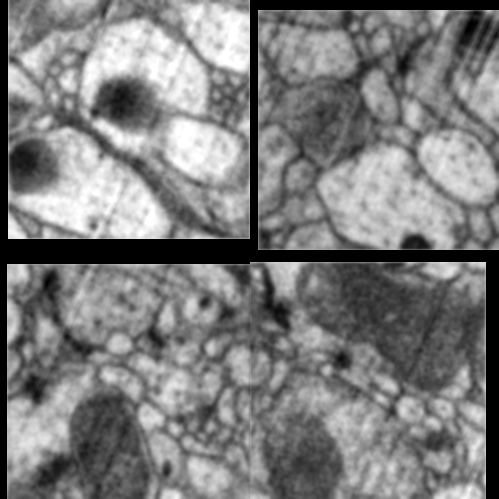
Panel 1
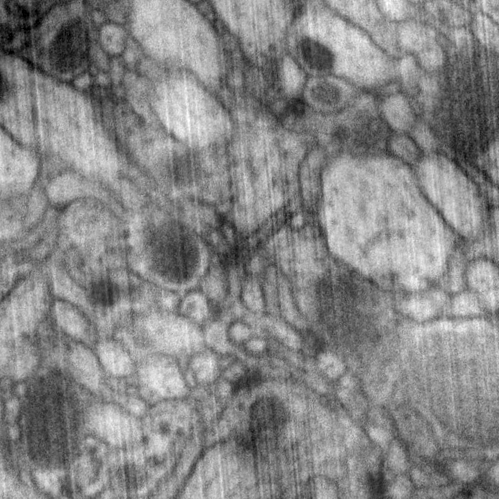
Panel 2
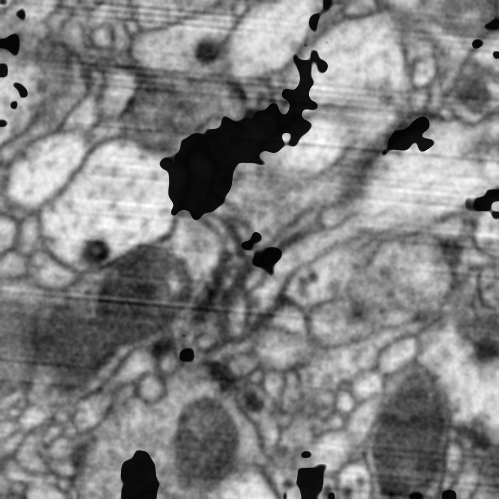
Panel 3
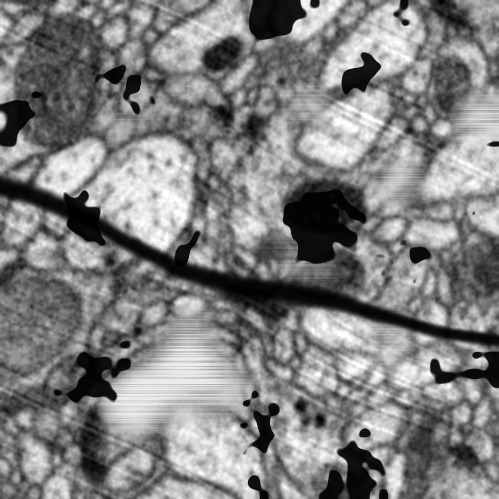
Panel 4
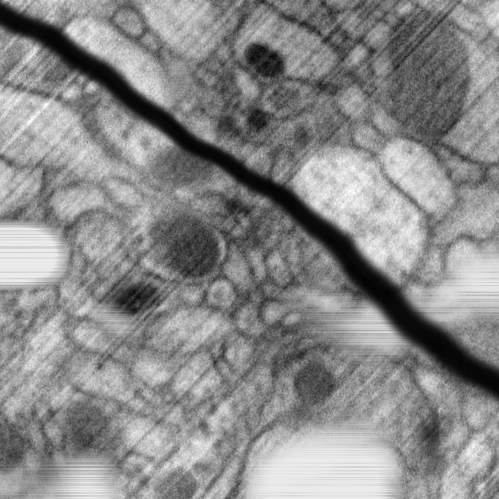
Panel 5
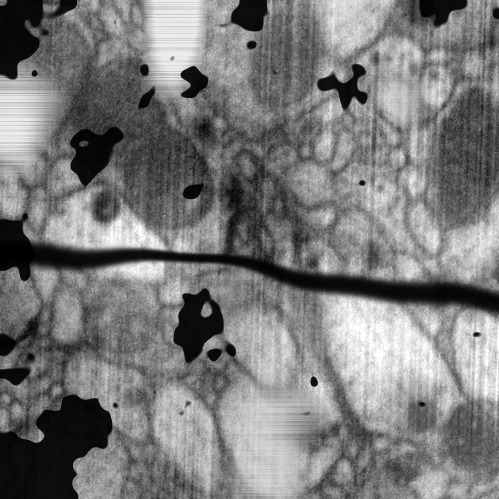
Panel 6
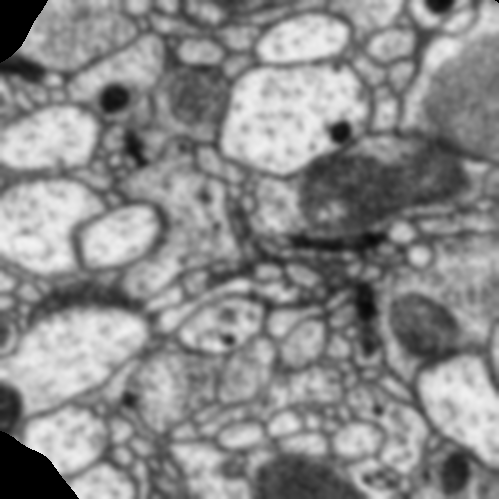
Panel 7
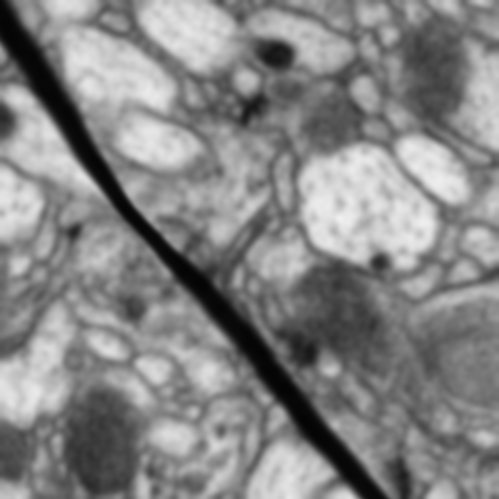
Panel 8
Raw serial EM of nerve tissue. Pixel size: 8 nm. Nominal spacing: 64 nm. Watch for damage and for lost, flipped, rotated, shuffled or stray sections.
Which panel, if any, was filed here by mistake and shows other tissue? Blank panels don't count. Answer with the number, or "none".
none

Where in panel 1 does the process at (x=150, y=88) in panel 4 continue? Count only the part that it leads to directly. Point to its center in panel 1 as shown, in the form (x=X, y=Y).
(x=378, y=94)

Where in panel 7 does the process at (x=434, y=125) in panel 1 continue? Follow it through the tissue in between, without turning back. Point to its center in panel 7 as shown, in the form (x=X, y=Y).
(x=240, y=39)

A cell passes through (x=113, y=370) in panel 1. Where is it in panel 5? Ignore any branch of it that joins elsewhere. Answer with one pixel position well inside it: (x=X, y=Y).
(x=87, y=336)

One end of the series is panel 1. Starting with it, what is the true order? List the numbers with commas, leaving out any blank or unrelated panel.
1, 6, 3, 7, 8, 2, 5, 4

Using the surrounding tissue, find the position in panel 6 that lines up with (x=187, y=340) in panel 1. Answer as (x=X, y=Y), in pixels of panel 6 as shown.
(x=346, y=236)

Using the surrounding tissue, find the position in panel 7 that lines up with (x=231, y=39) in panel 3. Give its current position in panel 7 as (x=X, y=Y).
(x=93, y=108)

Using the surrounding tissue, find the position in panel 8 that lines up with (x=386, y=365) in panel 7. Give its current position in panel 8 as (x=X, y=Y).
(x=266, y=411)

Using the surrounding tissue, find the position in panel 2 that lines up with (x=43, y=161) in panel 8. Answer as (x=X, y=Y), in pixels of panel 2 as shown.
(x=35, y=136)

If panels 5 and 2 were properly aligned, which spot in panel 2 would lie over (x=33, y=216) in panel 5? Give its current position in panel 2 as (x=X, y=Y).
(x=27, y=192)

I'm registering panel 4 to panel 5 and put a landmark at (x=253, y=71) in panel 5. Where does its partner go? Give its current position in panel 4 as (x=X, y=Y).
(x=230, y=65)

